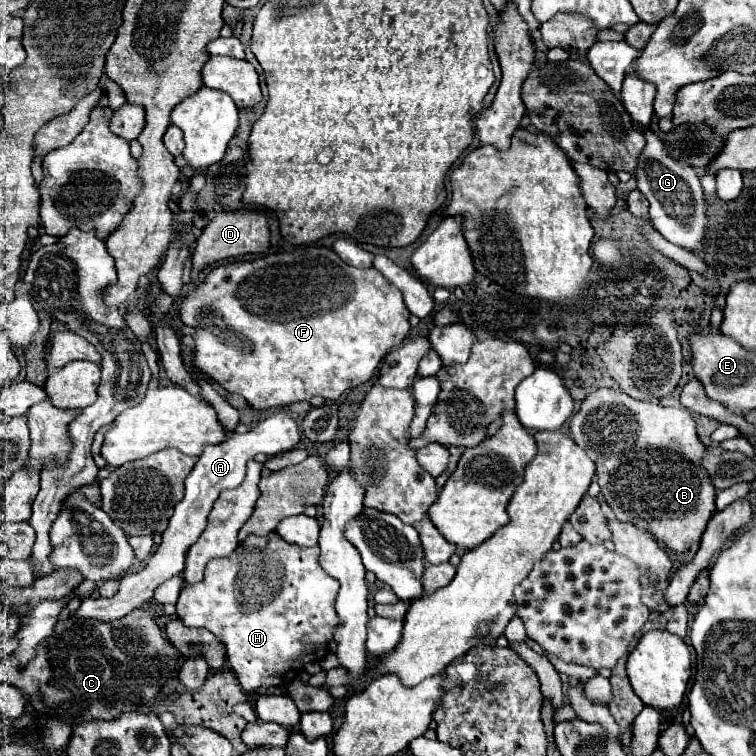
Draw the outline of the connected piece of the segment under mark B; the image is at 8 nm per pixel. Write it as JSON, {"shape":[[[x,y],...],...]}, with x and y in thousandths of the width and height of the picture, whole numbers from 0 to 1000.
{"shape":[[[792,513],[771,529],[769,542],[755,553],[753,566],[758,582],[787,611],[795,653],[816,688],[835,690],[843,698],[848,696],[890,730],[909,730],[925,717],[935,688],[943,685],[948,672],[943,638],[927,614],[935,593],[919,571],[919,558],[911,542],[882,540],[872,532],[848,532],[821,516]]]}

